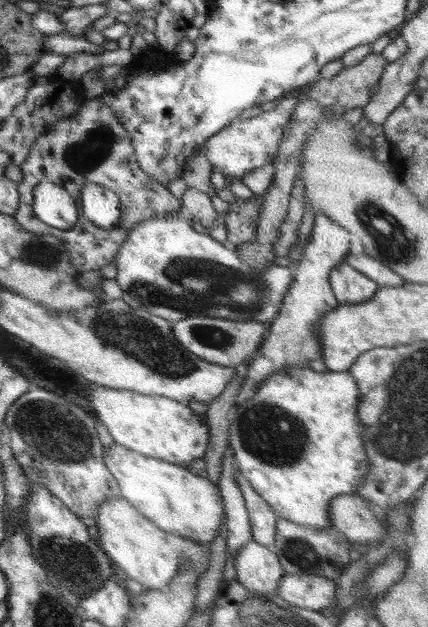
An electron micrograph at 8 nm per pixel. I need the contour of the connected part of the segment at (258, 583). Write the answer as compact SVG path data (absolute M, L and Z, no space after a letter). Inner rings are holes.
M254 538L233 554L236 580L251 592L277 595L283 569L274 550L257 543Z

